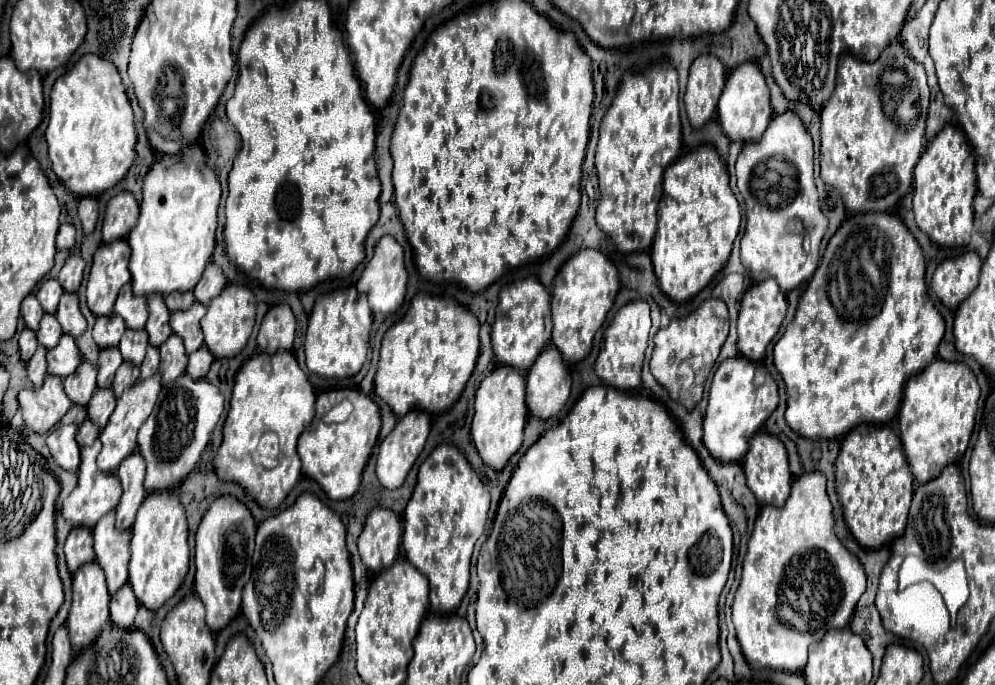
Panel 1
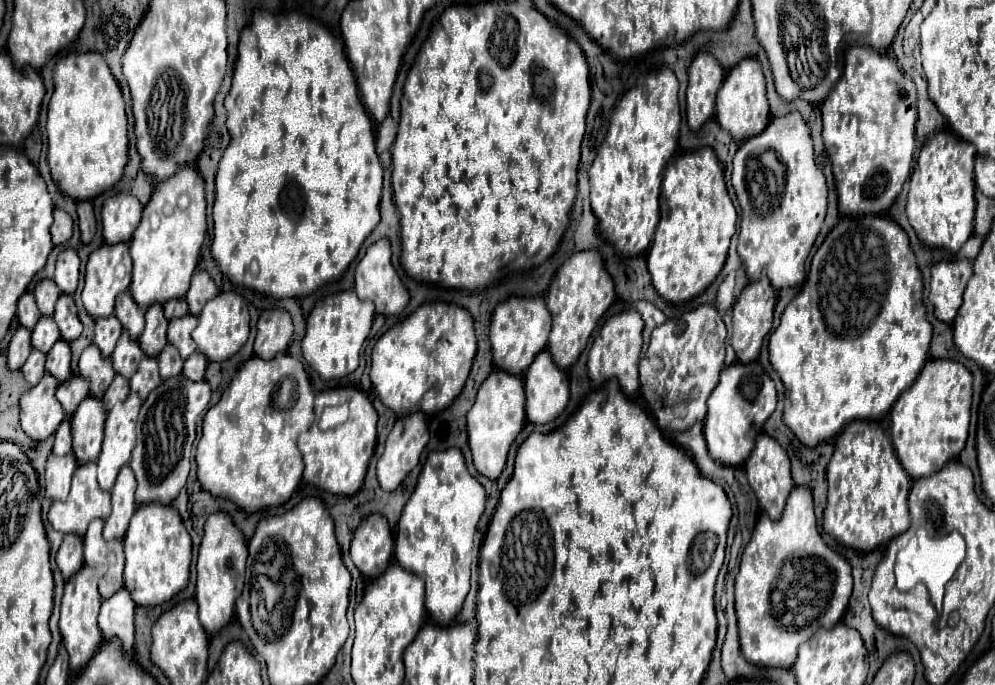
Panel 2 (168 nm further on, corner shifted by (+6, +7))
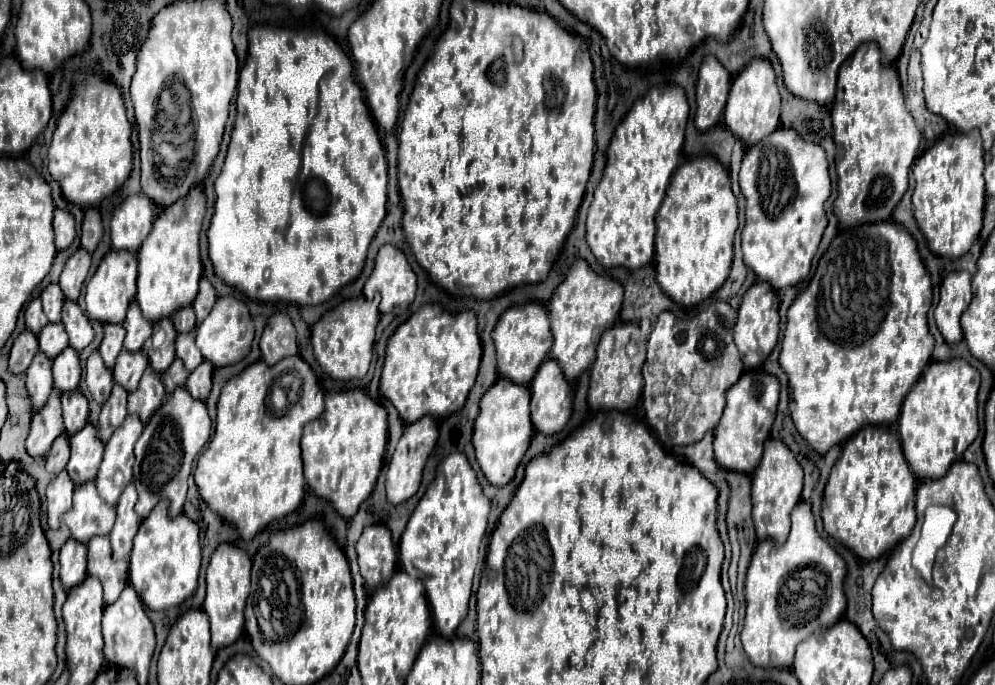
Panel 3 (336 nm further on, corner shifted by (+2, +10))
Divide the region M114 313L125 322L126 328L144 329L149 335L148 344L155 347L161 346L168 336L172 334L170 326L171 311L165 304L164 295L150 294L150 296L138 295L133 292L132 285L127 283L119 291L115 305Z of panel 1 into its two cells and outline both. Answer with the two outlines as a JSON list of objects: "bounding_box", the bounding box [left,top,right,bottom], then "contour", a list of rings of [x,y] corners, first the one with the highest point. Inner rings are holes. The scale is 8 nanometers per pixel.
[{"bounding_box":[114,283,148,329],"contour":[[[127,283],[119,291],[114,313],[125,322],[126,328],[144,329],[148,320],[147,297],[133,292],[132,285]]]},{"bounding_box":[144,294,172,346],"contour":[[[150,294],[147,296],[148,320],[144,330],[149,335],[148,344],[161,346],[172,334],[170,326],[171,311],[165,304],[164,295]]]}]

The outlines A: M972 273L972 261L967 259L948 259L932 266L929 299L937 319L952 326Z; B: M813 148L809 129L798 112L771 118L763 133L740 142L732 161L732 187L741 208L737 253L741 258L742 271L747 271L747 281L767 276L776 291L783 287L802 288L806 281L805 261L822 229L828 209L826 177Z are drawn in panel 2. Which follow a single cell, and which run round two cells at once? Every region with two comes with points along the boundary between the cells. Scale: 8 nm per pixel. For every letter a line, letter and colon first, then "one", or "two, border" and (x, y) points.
A: one
B: one

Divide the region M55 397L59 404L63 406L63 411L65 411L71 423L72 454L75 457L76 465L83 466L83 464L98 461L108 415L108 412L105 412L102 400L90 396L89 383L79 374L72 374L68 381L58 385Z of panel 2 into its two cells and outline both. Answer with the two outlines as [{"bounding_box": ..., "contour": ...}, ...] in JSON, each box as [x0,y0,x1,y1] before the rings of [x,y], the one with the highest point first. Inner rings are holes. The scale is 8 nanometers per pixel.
[{"bounding_box":[55,374,89,419],"contour":[[[72,374],[72,377],[68,378],[68,381],[58,385],[55,395],[69,419],[75,414],[75,410],[77,410],[82,401],[87,400],[89,396],[89,383],[79,374]]]},{"bounding_box":[71,397,108,466],"contour":[[[87,397],[71,416],[72,454],[77,466],[96,462],[101,454],[108,412],[102,400]]]}]

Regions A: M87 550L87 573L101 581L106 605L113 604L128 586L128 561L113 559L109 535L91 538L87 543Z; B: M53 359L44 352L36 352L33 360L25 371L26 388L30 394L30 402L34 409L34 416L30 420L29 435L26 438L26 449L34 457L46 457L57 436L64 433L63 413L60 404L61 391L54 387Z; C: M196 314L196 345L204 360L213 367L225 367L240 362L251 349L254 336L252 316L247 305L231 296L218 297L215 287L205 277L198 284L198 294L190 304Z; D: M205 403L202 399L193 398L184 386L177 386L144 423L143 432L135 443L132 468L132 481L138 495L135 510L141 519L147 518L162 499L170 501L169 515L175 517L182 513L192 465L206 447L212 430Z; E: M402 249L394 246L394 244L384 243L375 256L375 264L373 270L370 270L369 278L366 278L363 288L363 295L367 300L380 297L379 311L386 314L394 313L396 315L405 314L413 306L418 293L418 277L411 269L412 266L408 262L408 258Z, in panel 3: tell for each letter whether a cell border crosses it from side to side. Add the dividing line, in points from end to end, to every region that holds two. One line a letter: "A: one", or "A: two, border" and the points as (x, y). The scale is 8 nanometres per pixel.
A: one
B: two, border (54, 387), (48, 393), (43, 405), (35, 410)
C: two, border (218, 297), (208, 311), (208, 314), (197, 324)
D: one
E: one

